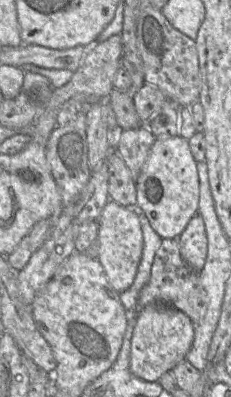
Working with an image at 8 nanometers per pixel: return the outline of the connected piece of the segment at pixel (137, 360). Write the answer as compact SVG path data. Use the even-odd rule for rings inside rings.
M152 303L140 308L136 314L131 338L129 370L147 381L157 381L160 376L181 360L191 348L194 324L181 310L167 304Z

